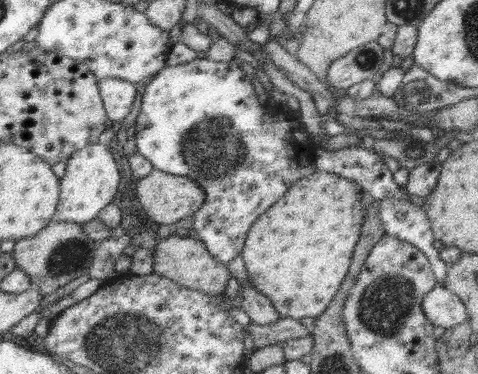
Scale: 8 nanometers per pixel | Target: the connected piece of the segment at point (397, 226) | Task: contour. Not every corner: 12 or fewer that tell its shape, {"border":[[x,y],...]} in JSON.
{"border":[[382,198],[385,235],[407,241],[430,262],[438,285],[449,266],[434,247],[423,206]]}

